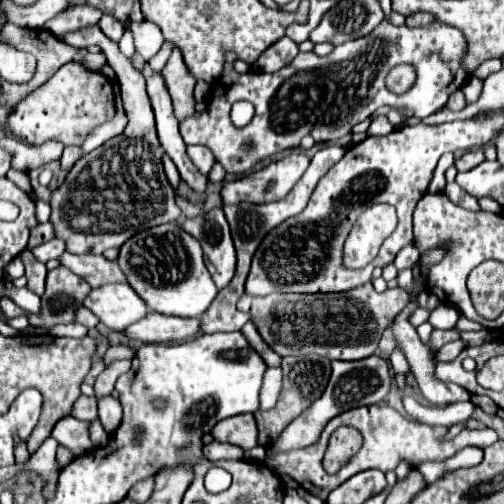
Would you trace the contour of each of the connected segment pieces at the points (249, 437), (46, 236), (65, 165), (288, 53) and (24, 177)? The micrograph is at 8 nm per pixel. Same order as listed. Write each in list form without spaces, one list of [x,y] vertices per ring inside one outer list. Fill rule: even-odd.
[[[244,413],[244,415],[234,415],[234,417],[228,417],[228,419],[222,419],[212,429],[212,437],[216,441],[240,445],[244,451],[248,451],[248,449],[258,445],[256,433],[258,433],[258,429],[256,429],[256,421],[254,421],[252,413]]]
[[[50,223],[36,225],[36,227],[32,229],[32,233],[30,233],[30,245],[28,245],[28,249],[34,249],[34,247],[38,247],[40,243],[44,243],[44,241],[50,241],[50,239],[54,239],[52,225],[50,225]]]
[[[67,146],[64,148],[60,159],[60,167],[62,170],[69,170],[74,166],[74,162],[81,156],[81,149],[78,146]]]
[[[282,37],[280,41],[276,41],[272,47],[268,47],[260,55],[260,59],[256,61],[254,69],[264,71],[264,73],[274,73],[274,71],[286,67],[296,55],[298,55],[298,45],[292,39]]]
[[[10,169],[6,177],[12,179],[22,191],[26,191],[28,195],[34,197],[34,193],[32,193],[32,185],[30,185],[30,179],[28,179],[28,173],[22,173],[22,171],[18,171],[18,169]]]

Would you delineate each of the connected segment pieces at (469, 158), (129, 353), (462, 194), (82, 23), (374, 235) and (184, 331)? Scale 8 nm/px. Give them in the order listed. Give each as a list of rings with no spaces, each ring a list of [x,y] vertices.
[[[474,149],[474,151],[464,153],[460,159],[456,159],[454,167],[456,167],[458,171],[470,171],[470,169],[474,169],[476,165],[480,165],[482,161],[484,161],[484,153],[482,153],[482,149]]]
[[[116,345],[116,347],[108,347],[108,351],[104,353],[104,365],[110,365],[118,359],[132,359],[134,351],[128,345]]]
[[[456,182],[447,183],[444,193],[453,203],[460,207],[464,207],[464,209],[468,209],[468,211],[480,211],[478,199],[472,197],[472,195],[468,195]]]
[[[72,5],[66,9],[66,13],[58,13],[58,17],[52,17],[46,21],[46,29],[54,33],[56,37],[68,33],[68,31],[78,31],[90,25],[96,25],[102,17],[102,11],[92,7],[92,5]]]
[[[374,204],[365,209],[344,243],[344,267],[366,267],[377,256],[380,246],[396,224],[396,210],[389,204]]]
[[[150,311],[146,313],[146,317],[142,317],[142,321],[136,321],[136,325],[130,325],[130,329],[126,329],[124,333],[130,339],[142,343],[170,343],[194,337],[198,333],[198,325],[198,319],[170,317]]]

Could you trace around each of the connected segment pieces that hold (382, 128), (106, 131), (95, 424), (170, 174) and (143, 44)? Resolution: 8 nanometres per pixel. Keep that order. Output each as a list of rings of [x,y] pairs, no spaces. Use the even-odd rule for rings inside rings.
[[[378,115],[378,117],[374,117],[374,121],[370,125],[370,135],[386,135],[392,129],[394,129],[394,125],[388,121],[388,117],[386,115]]]
[[[117,82],[113,83],[113,89],[115,94],[116,110],[114,119],[112,119],[112,121],[108,121],[108,123],[104,123],[104,125],[100,125],[100,127],[96,127],[96,129],[88,135],[88,139],[86,139],[86,141],[84,141],[84,145],[82,145],[84,153],[90,153],[92,149],[96,149],[96,147],[104,145],[108,139],[112,139],[112,137],[120,135],[120,133],[124,131],[124,127],[126,127],[126,113],[123,108],[120,89]]]
[[[92,421],[90,423],[90,439],[92,439],[94,447],[104,447],[108,443],[108,433],[100,425],[100,421]]]
[[[166,153],[162,155],[162,161],[164,161],[164,171],[166,171],[168,181],[172,183],[172,187],[178,187],[178,183],[180,183],[180,173],[178,173],[176,165],[172,163],[172,159],[170,159]]]
[[[132,21],[130,23],[130,29],[134,33],[134,43],[136,43],[136,51],[148,61],[150,57],[154,57],[162,43],[164,43],[164,37],[162,37],[162,31],[158,29],[158,25],[150,23],[150,21]]]

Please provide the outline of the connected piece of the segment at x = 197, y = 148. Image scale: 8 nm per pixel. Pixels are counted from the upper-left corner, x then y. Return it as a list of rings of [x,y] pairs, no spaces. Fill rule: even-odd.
[[[190,145],[188,149],[188,157],[190,157],[190,161],[196,165],[196,169],[200,171],[200,173],[204,173],[204,175],[208,175],[208,171],[212,169],[212,165],[214,165],[214,155],[210,153],[210,149],[206,149],[206,147],[202,147],[202,145]]]

